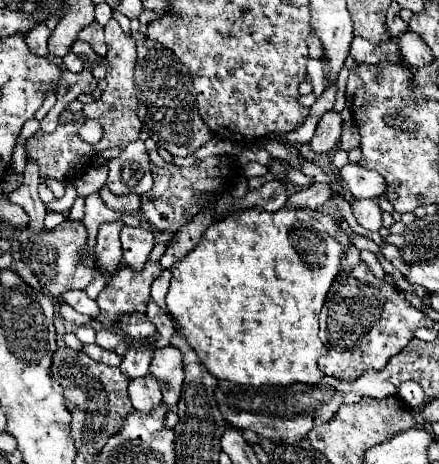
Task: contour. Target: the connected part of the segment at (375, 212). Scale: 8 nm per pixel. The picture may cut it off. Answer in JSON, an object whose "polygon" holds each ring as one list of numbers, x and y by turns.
{"polygon":[[355,200,351,204,351,210,363,228,371,232,377,232,381,228,381,208,373,200]]}

